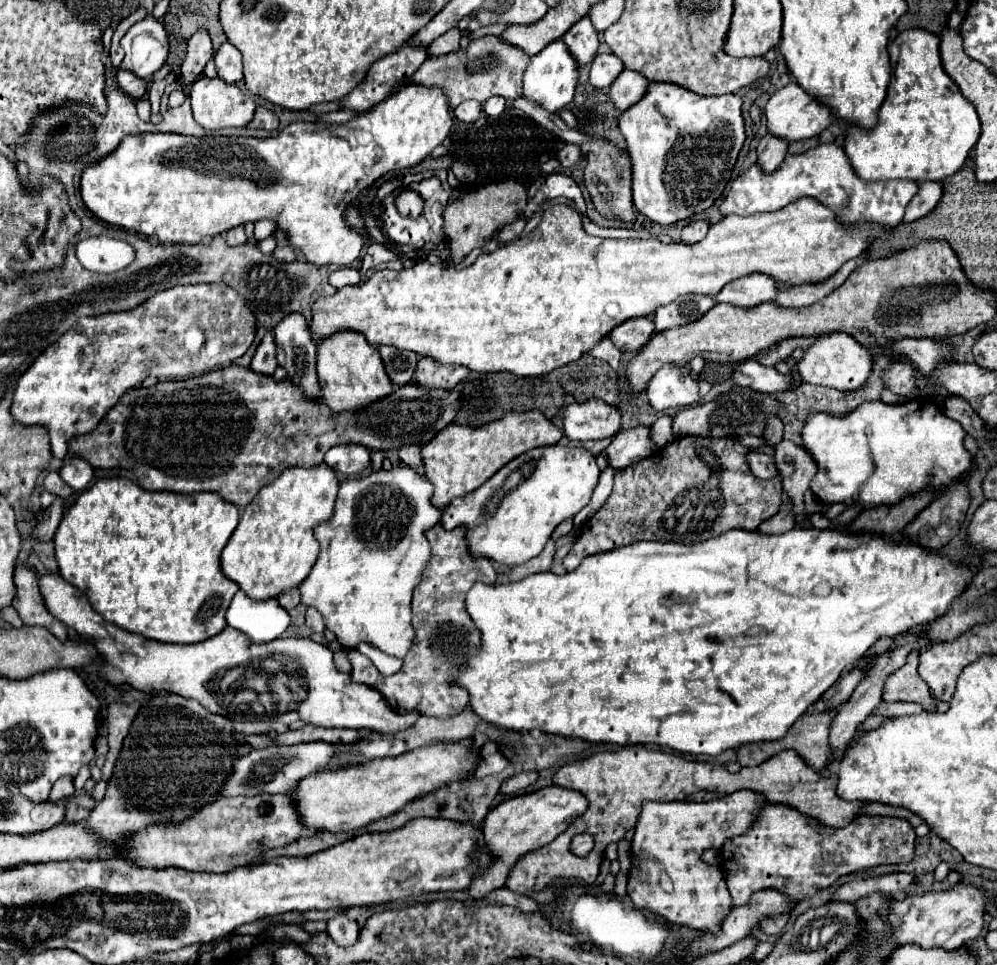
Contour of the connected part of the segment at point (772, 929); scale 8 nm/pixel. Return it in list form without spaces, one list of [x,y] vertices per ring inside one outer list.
[[[781,915],[781,917],[775,917],[775,919],[765,919],[765,921],[761,923],[761,929],[763,929],[765,933],[769,933],[769,935],[779,935],[779,933],[783,931],[787,919],[789,919],[789,915]]]

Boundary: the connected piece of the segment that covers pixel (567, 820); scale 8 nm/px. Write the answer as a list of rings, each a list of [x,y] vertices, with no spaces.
[[[551,785],[551,787],[543,787],[537,789],[533,793],[525,793],[513,799],[503,801],[501,805],[497,805],[493,811],[489,811],[489,815],[483,819],[483,833],[485,833],[485,841],[487,847],[491,847],[491,855],[497,857],[497,863],[493,863],[487,873],[479,875],[471,887],[469,887],[469,895],[473,899],[481,899],[485,897],[489,891],[499,889],[505,885],[507,881],[507,873],[509,869],[515,865],[515,861],[537,849],[543,847],[547,843],[551,843],[557,835],[561,835],[579,815],[583,815],[587,811],[589,803],[585,799],[583,793],[573,791],[573,789],[565,789],[559,785]]]

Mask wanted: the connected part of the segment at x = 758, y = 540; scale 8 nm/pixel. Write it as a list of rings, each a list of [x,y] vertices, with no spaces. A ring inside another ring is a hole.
[[[795,527],[781,535],[765,535],[759,531],[731,529],[721,537],[707,539],[695,545],[639,541],[615,551],[605,551],[583,559],[583,563],[565,575],[533,573],[527,579],[505,585],[475,583],[467,591],[465,607],[481,629],[481,651],[469,659],[457,683],[471,695],[469,705],[483,719],[501,729],[541,729],[565,737],[605,743],[655,743],[685,753],[719,755],[725,749],[735,749],[745,743],[781,739],[789,727],[815,703],[843,671],[851,669],[879,637],[895,637],[913,625],[925,625],[945,615],[955,599],[963,595],[971,579],[977,575],[967,561],[955,561],[941,551],[931,551],[903,535],[885,537],[879,533],[845,533],[839,529]]]

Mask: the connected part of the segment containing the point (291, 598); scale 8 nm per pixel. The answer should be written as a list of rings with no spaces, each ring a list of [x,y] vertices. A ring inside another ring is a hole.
[[[293,587],[293,589],[285,591],[285,593],[281,593],[281,595],[279,595],[279,603],[281,603],[281,607],[285,607],[287,611],[291,611],[291,609],[299,603],[299,589]]]

